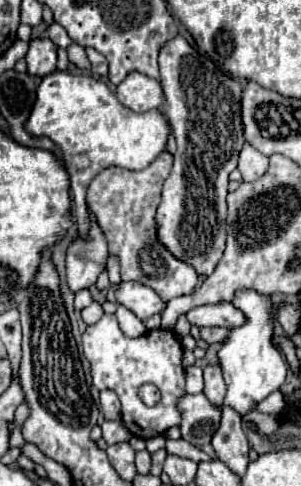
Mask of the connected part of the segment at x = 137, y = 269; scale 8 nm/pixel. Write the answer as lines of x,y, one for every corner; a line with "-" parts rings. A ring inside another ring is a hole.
160,153
154,163
142,171
130,171
122,167
108,167
100,171
88,185
86,205
94,213
98,227
102,229
108,253
120,261
122,281
138,281
154,289
164,301
178,295
190,295
198,283
196,271
184,261
170,255
156,239
154,213
160,203
162,183
172,169
172,155

